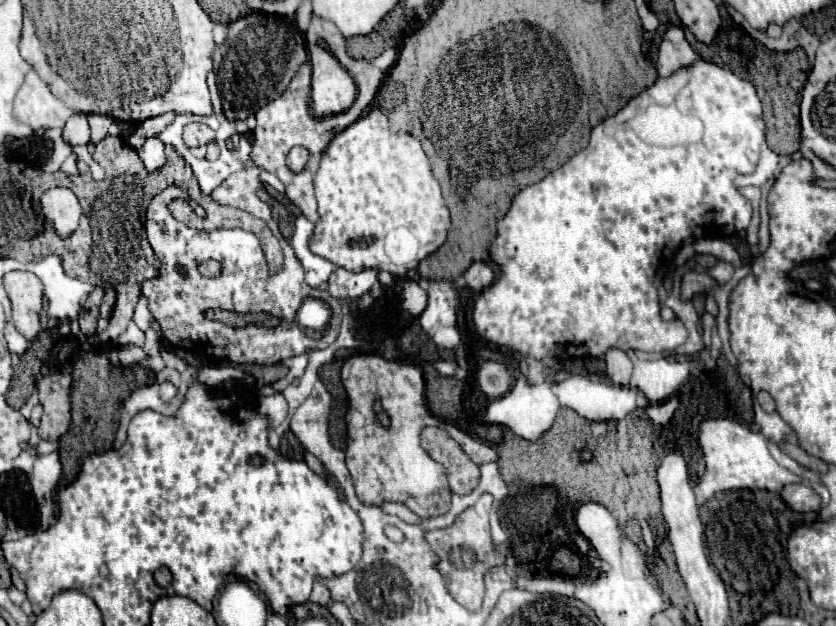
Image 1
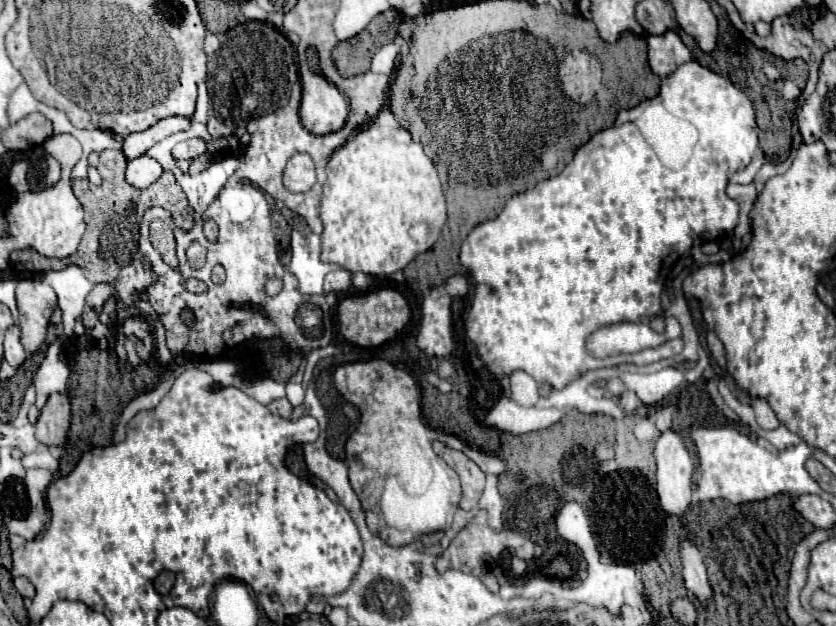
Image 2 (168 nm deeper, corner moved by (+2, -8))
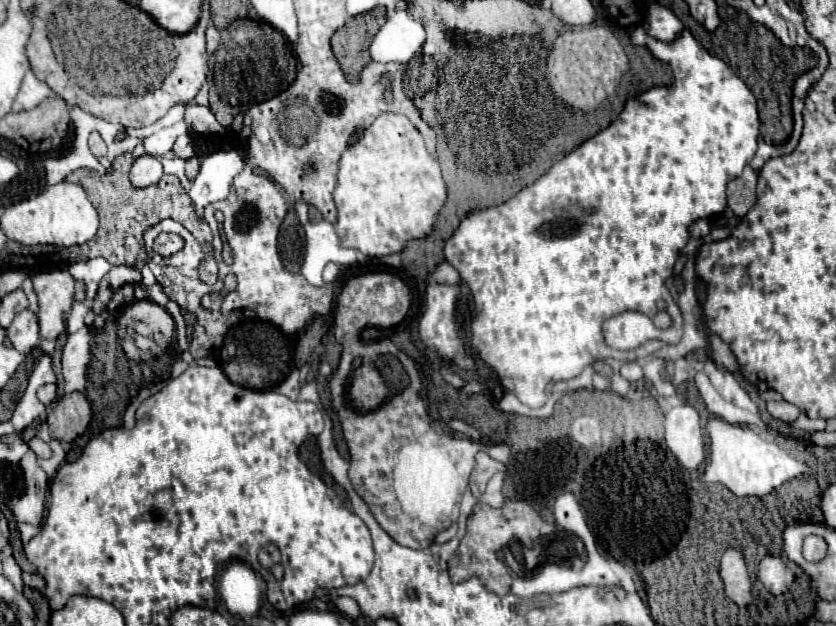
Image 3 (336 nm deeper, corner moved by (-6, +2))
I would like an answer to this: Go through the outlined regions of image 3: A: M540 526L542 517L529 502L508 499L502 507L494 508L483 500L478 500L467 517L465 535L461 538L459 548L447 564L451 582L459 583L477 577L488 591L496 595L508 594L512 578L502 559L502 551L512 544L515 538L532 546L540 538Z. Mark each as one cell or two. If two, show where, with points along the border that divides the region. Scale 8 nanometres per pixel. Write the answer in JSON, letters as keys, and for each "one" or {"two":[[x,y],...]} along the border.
{"A":"one"}

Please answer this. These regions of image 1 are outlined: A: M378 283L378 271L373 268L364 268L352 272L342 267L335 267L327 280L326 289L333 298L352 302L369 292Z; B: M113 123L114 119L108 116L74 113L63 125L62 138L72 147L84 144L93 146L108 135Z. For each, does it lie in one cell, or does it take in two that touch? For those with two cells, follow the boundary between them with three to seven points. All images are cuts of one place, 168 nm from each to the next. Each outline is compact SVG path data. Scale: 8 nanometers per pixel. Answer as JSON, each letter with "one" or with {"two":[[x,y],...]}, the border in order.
{"A":"one","B":{"two":[[87,115],[89,130],[90,145]]}}

